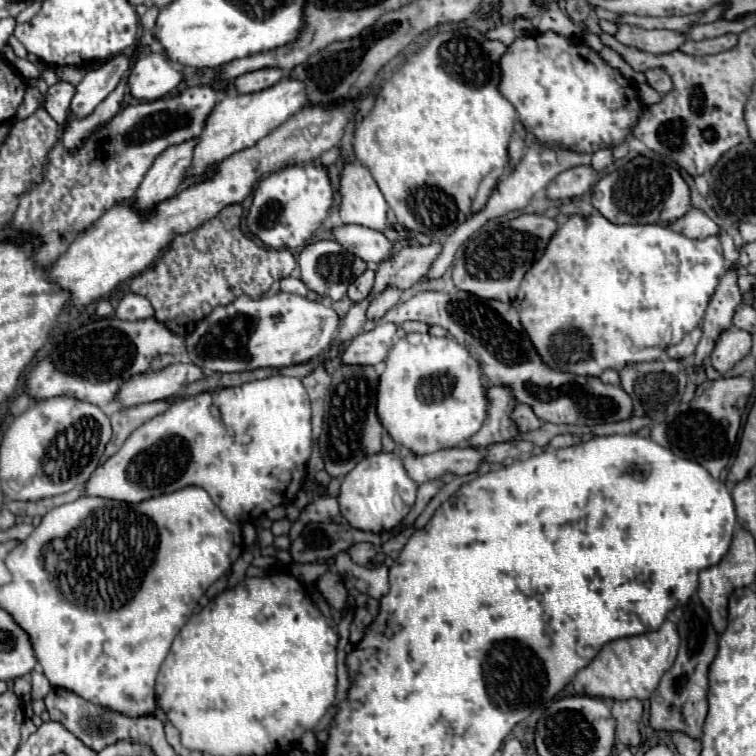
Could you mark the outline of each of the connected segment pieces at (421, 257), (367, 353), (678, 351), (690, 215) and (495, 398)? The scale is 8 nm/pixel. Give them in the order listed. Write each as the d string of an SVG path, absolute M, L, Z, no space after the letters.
M431 243L427 247L409 245L409 247L401 249L401 251L397 251L391 259L385 259L383 263L379 263L377 277L375 277L375 287L373 287L371 295L369 295L369 299L373 299L373 295L377 295L377 291L385 291L385 287L397 287L399 291L405 291L405 289L413 287L417 281L421 281L427 275L431 263L435 261L435 257L439 253L441 253L441 245L437 245L437 243Z
M381 323L373 331L357 335L341 353L341 361L347 365L377 365L387 357L395 331L395 323Z
M693 329L689 335L683 337L681 343L671 345L671 347L667 349L667 355L669 355L671 359L687 359L687 357L691 357L691 355L695 353L699 339L701 339L701 329Z
M689 209L679 221L679 231L689 239L705 239L709 235L719 235L721 229L713 219L709 219L701 209Z
M487 387L487 397L489 397L489 415L485 425L477 435L473 435L467 443L473 449L487 449L491 443L501 443L501 441L511 441L519 431L511 423L509 413L517 405L509 389L503 387Z

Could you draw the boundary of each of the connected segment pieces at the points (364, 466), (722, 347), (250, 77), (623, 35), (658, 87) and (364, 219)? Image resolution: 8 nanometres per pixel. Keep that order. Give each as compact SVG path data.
M377 453L377 455L367 455L357 467L345 475L339 491L339 505L343 517L351 523L351 527L361 529L361 531L391 531L397 527L409 509L415 503L415 493L417 493L417 483L409 479L401 457L397 453Z
M729 327L717 341L711 363L719 373L727 373L733 369L735 363L739 363L743 357L747 357L751 351L751 333L741 331L737 327Z
M265 67L265 69L257 69L257 71L249 71L245 75L239 75L235 79L235 87L239 93L261 91L261 89L267 89L267 87L279 83L281 77L285 77L285 69Z
M621 25L617 35L621 43L637 47L647 53L669 53L681 47L685 43L685 33L681 31L665 31L665 29L653 29L647 31L643 27L633 27L633 25Z
M649 69L649 71L645 71L645 75L647 75L649 85L651 85L655 91L659 91L661 95L665 95L667 91L671 91L673 83L671 83L671 79L669 79L667 73L661 73L661 69Z
M357 163L345 165L341 171L341 219L343 223L363 225L369 229L385 231L387 227L387 201L379 191L369 169Z

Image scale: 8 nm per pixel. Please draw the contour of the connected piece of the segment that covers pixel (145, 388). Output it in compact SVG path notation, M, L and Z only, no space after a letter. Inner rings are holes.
M175 363L157 373L151 371L145 375L131 377L121 385L117 397L125 407L167 399L171 395L181 393L187 385L199 381L201 377L203 371L195 363Z

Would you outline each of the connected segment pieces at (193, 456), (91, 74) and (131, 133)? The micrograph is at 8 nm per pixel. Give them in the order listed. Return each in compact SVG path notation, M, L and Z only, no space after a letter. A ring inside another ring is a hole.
M273 375L239 387L199 393L173 403L163 415L157 415L135 429L115 455L93 471L87 481L87 495L141 503L149 497L197 485L209 491L213 503L221 507L229 521L241 523L243 509L243 523L253 523L273 507L289 503L301 491L305 465L311 457L311 441L311 403L301 379Z
M115 55L99 69L87 71L85 79L77 85L77 95L71 101L71 113L73 117L85 117L93 113L93 109L117 87L121 75L129 69L129 57L127 55Z
M211 85L187 87L179 95L161 97L155 101L125 107L109 125L103 125L101 129L97 129L75 153L67 153L63 149L63 143L59 141L47 157L43 183L35 185L29 193L25 193L19 199L19 209L13 219L15 229L35 233L41 237L41 247L37 251L37 263L43 267L55 263L57 257L61 257L69 249L69 245L73 243L73 239L77 237L79 231L83 231L85 227L95 223L105 211L109 211L115 203L119 203L119 199L133 197L137 187L141 185L141 179L145 177L145 173L149 171L149 167L153 165L153 161L159 153L163 153L171 145L183 143L191 137L199 137L205 127L205 119L211 115L211 111L217 105L217 99L219 99L219 95Z

